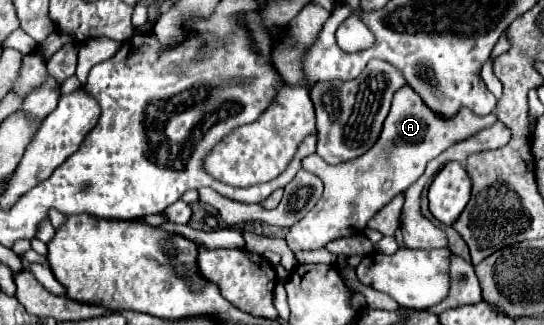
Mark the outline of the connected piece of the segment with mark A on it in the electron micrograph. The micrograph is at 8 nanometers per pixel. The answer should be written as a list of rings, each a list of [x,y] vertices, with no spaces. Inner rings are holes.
[[[402,86],[394,94],[392,108],[388,118],[384,120],[382,134],[378,136],[370,152],[358,156],[358,160],[348,160],[334,166],[326,164],[318,154],[312,154],[302,160],[303,169],[310,170],[318,174],[318,178],[322,178],[324,196],[318,202],[318,206],[314,206],[298,224],[294,224],[288,230],[286,234],[288,247],[294,252],[321,249],[336,238],[362,232],[368,220],[382,206],[386,206],[396,194],[404,192],[410,184],[414,184],[422,176],[426,164],[432,158],[442,154],[452,144],[472,138],[476,132],[488,128],[496,121],[494,113],[474,116],[474,112],[470,112],[468,108],[462,108],[462,112],[458,112],[458,116],[452,116],[450,120],[442,120],[442,116],[426,108],[422,98],[410,86]]]

